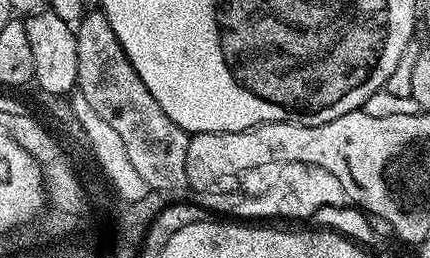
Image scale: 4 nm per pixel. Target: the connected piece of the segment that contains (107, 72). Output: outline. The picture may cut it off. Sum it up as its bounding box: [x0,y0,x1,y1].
[77,19,190,197]

